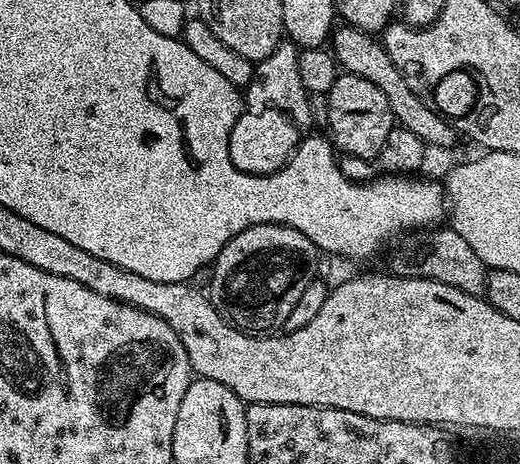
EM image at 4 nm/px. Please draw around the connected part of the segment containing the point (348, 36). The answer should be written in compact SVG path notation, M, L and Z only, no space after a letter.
M343 24L332 33L329 46L335 55L335 61L346 73L361 76L369 80L369 84L381 88L385 100L389 100L389 108L395 113L396 123L402 129L413 132L413 136L420 138L428 147L454 144L455 130L451 127L454 125L427 102L423 103L424 99L415 94L409 84L405 84L405 76L401 76L399 66L389 60L389 52L385 52L382 41L374 33Z

